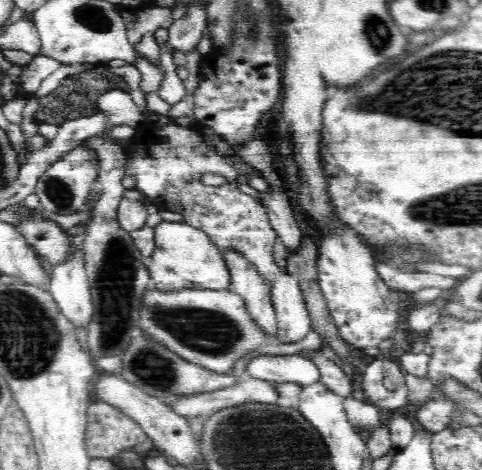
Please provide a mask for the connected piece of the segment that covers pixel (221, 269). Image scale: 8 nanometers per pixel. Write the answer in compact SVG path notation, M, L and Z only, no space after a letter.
M162 221L155 228L155 250L151 257L151 263L146 267L148 274L152 278L154 290L160 292L171 292L171 290L184 289L211 289L223 290L231 285L231 275L227 268L226 260L211 238L207 237L203 231L185 222Z

